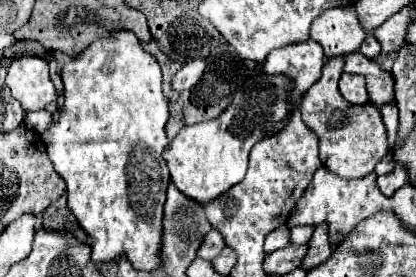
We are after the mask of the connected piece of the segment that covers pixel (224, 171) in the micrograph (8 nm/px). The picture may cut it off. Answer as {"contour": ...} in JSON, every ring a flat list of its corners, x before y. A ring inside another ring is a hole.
{"contour":[[260,70,260,74,252,76,242,90,236,92,232,104,222,116,184,126,164,154,172,184,186,198,206,206,228,192,234,184,242,182,248,168,248,154,252,146,262,140,262,126,266,126,266,122,278,122,278,118,286,116,286,90,290,90,288,78,270,76]]}

